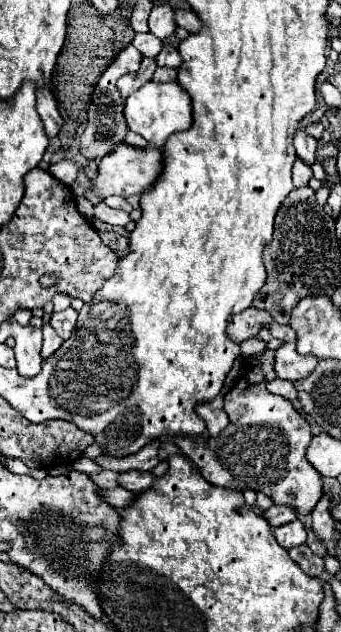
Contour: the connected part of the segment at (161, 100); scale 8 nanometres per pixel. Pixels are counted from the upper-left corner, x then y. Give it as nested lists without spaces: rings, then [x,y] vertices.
[[[148,81],[144,87],[134,91],[126,99],[124,107],[126,125],[130,131],[142,135],[150,145],[162,147],[164,141],[178,131],[186,131],[192,125],[192,101],[184,95],[184,89],[176,81],[172,83],[152,83]]]

